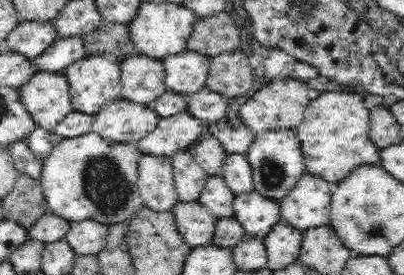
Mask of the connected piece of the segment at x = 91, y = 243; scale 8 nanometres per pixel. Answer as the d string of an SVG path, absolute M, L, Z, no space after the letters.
M94 220L70 225L66 234L69 248L77 257L97 257L105 248L110 227Z

